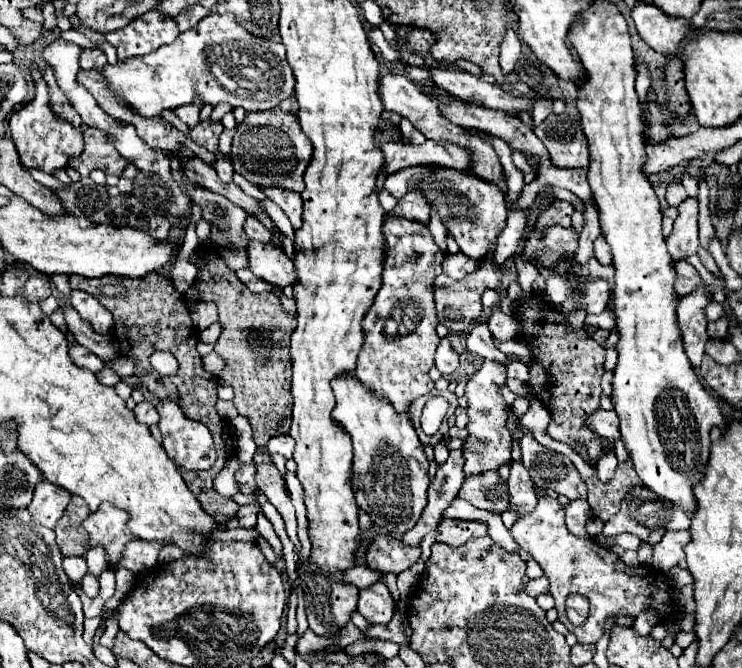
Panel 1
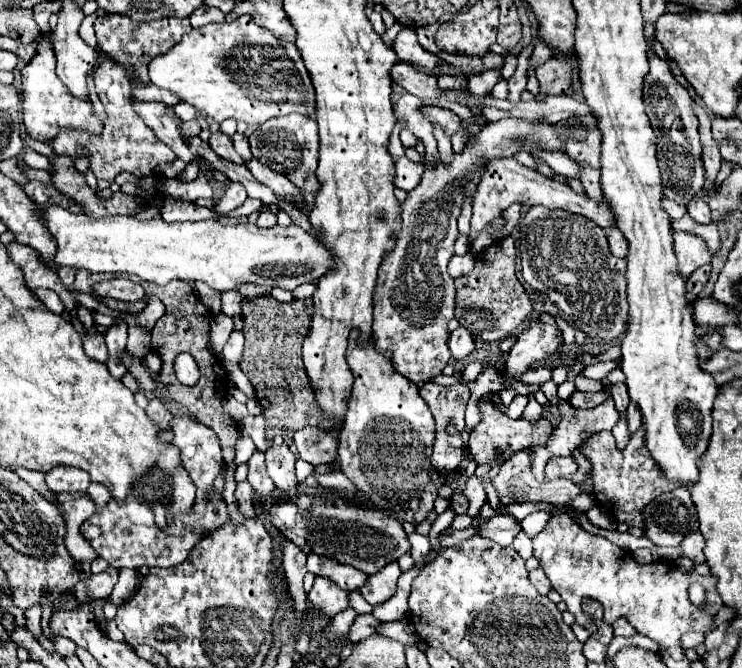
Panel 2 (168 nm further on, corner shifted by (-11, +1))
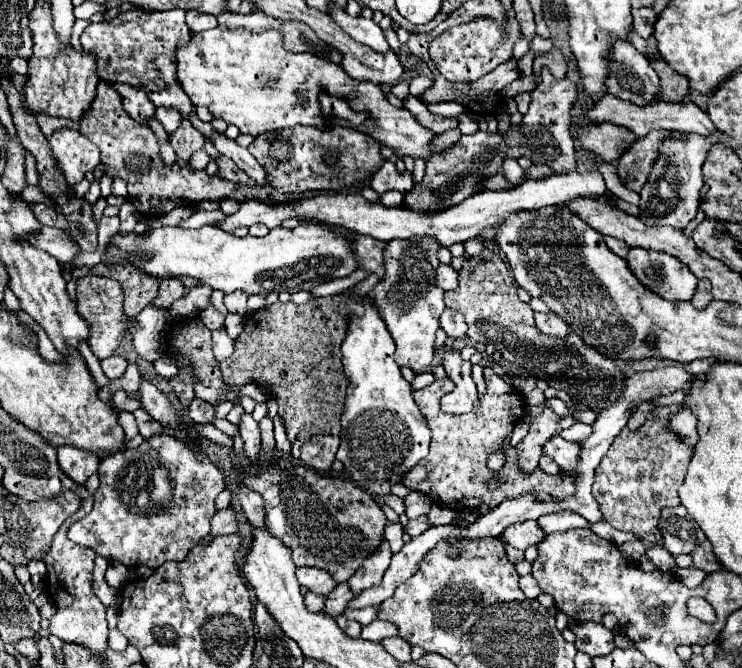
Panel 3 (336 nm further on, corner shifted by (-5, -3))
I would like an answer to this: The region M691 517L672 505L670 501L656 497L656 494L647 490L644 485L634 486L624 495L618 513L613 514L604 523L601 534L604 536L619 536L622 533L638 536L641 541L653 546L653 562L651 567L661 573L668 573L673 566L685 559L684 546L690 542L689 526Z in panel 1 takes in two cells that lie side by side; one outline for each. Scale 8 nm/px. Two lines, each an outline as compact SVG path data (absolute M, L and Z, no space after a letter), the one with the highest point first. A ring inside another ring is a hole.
M644 485L634 486L624 495L623 502L618 513L613 514L604 523L601 534L604 536L619 536L622 533L638 536L641 541L650 545L656 545L668 531L679 531L689 529L691 517L672 505L670 501L656 497L656 494L647 490Z
M689 529L668 531L656 545L653 545L653 562L651 567L661 573L668 573L673 566L685 559L684 546L690 542Z

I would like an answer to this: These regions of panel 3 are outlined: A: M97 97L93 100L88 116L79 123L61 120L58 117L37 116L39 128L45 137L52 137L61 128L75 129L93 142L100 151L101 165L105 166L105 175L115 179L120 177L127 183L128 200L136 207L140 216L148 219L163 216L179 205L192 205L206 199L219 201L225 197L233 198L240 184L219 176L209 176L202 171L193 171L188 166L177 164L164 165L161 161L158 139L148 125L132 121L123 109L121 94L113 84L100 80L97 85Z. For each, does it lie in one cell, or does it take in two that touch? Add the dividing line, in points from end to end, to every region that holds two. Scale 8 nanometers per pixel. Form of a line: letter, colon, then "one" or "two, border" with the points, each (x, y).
A: one

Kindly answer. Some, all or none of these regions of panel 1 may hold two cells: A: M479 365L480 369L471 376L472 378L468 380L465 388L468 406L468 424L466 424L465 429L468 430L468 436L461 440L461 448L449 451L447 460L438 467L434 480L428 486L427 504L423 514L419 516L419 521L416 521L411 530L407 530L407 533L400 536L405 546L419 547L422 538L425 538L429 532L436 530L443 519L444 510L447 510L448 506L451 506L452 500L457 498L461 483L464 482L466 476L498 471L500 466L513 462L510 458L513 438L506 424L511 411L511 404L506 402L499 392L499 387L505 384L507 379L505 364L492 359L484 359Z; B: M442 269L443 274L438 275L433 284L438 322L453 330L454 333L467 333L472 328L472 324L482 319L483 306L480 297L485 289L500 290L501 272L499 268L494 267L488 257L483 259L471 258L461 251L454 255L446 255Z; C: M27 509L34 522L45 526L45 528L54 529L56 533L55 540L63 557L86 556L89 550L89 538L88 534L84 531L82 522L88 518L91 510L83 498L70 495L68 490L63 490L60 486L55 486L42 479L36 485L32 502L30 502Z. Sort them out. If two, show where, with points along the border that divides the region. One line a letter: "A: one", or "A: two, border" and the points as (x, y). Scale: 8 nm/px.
A: two, border (459, 450), (462, 452), (463, 458), (462, 471), (466, 475)
B: two, border (481, 259), (477, 268), (460, 280), (455, 280), (445, 273), (443, 274)
C: two, border (71, 495), (63, 513), (53, 525), (54, 528)

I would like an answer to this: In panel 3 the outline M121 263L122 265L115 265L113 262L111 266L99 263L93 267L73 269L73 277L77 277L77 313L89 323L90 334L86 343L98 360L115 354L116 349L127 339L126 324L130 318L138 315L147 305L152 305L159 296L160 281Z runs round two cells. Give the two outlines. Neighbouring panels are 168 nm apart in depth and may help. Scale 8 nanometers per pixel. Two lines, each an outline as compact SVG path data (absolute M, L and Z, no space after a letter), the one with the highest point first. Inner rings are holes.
M113 262L111 266L99 263L93 267L78 267L73 269L73 277L77 277L78 280L94 274L119 281L124 291L123 310L127 317L133 318L147 305L152 305L154 299L159 296L160 281L127 267L124 262L121 263L122 265L115 265Z
M90 274L76 281L77 313L86 323L89 323L90 334L86 343L98 360L113 356L120 344L127 339L126 324L130 318L123 310L124 291L119 281L104 276Z

